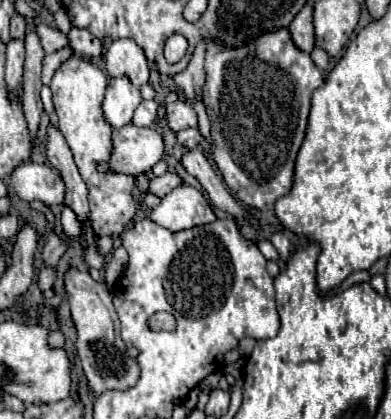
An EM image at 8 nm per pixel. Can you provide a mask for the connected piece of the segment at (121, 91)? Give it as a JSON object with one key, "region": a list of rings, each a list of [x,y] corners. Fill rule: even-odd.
{"region":[[[116,76],[108,80],[104,96],[104,116],[114,128],[122,128],[132,122],[134,110],[138,108],[142,96],[140,90],[128,80],[128,76]]]}

